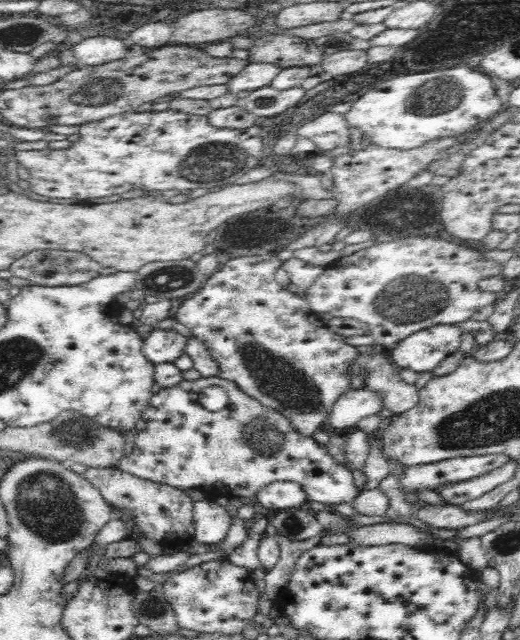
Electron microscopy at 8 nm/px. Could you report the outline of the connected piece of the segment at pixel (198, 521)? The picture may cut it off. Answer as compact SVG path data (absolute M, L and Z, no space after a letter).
M213 497L192 501L192 503L194 539L204 545L223 541L232 520L226 508L219 506Z

